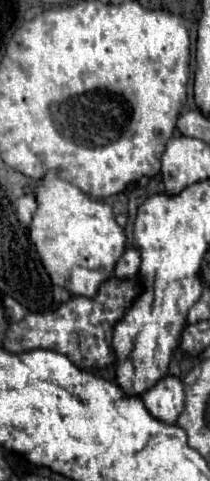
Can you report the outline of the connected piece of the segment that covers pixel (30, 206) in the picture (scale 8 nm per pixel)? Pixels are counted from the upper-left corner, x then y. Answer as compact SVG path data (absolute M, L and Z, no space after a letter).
M28 193L16 201L16 215L18 215L20 223L24 223L24 225L30 225L36 209L38 209L38 201L36 201L34 193Z

